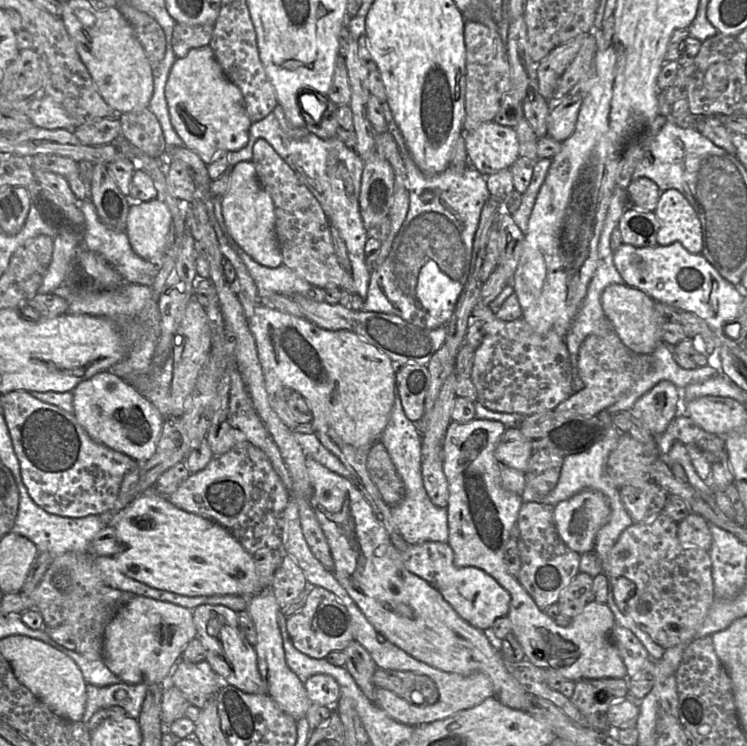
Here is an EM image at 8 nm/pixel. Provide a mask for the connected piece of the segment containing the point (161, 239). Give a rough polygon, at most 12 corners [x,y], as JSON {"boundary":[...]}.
{"boundary":[[158,198],[131,202],[132,250],[159,267],[172,216]]}

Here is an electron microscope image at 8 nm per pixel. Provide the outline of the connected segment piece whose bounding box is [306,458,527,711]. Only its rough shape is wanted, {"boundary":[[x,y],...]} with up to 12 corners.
{"boundary":[[312,458],[311,506],[333,575],[410,656],[527,692],[499,643],[405,568],[350,479]]}

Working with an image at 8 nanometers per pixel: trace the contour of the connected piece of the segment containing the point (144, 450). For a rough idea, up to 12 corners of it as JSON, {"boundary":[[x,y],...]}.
{"boundary":[[110,371],[73,390],[88,435],[144,463],[165,418]]}

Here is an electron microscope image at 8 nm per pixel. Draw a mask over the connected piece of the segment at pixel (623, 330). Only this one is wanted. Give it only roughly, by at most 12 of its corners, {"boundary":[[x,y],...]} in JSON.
{"boundary":[[611,284],[601,306],[630,351],[650,355],[665,319],[655,301]]}

